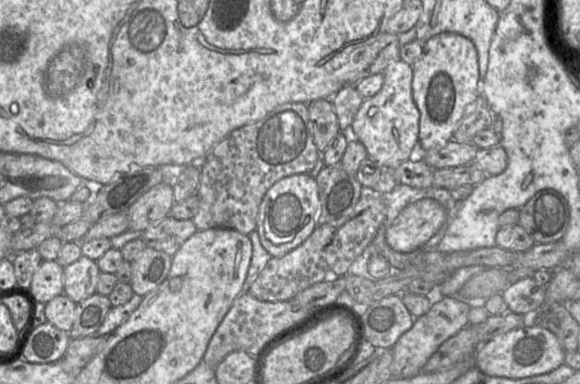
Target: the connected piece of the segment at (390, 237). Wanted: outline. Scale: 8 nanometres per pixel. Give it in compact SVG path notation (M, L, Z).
M425 198L406 206L386 229L387 244L400 253L422 248L441 228L445 208L436 200Z

